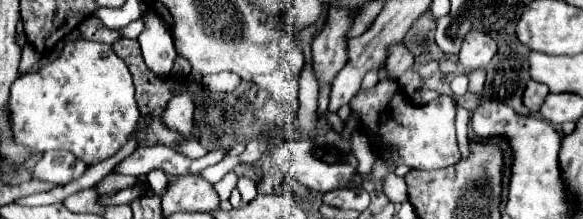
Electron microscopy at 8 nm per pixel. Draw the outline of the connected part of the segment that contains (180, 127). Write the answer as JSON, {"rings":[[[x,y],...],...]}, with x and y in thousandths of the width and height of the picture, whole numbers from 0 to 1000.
{"rings":[[[310,420],[286,466],[283,511],[276,521],[276,557],[283,584],[324,621],[331,603],[331,438],[328,420]]]}

